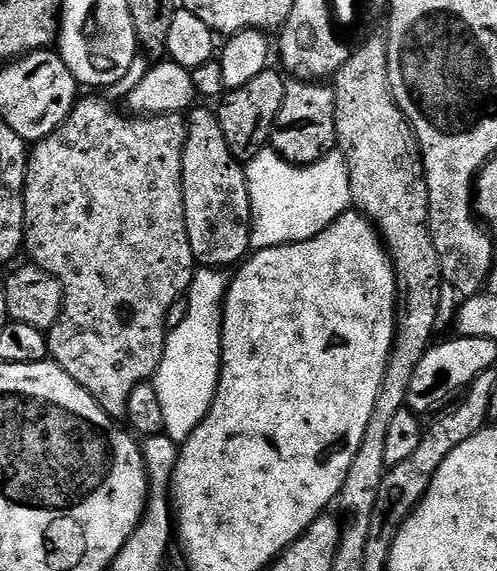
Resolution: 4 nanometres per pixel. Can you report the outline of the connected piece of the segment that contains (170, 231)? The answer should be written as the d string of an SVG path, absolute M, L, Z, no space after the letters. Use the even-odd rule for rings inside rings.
M106 98L83 99L76 102L75 107L69 113L69 117L49 137L38 140L30 148L27 157L27 176L23 186L23 242L25 251L31 254L30 262L34 266L45 269L45 273L53 273L63 290L63 308L52 325L46 332L47 353L50 362L55 363L81 389L85 389L105 409L105 413L112 419L119 421L127 414L127 401L129 393L138 385L146 383L159 368L159 362L165 349L167 340L167 314L175 302L180 302L181 297L186 296L187 290L197 270L197 264L193 257L193 249L189 249L189 237L185 225L185 205L183 204L183 190L181 189L181 157L183 146L187 140L187 121L182 114L178 115L148 115L146 117L130 117L122 119L111 107L112 104Z

